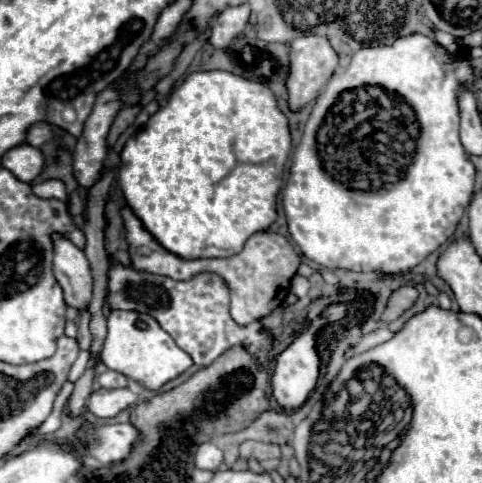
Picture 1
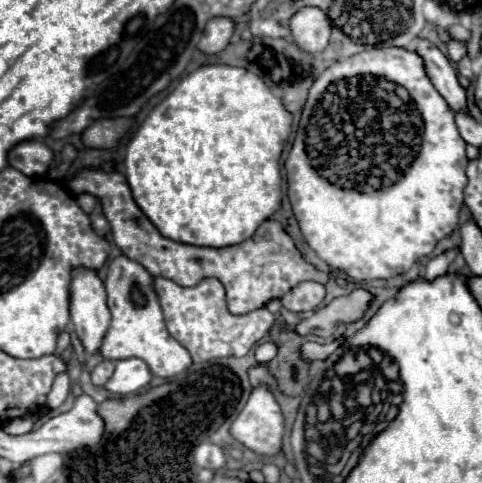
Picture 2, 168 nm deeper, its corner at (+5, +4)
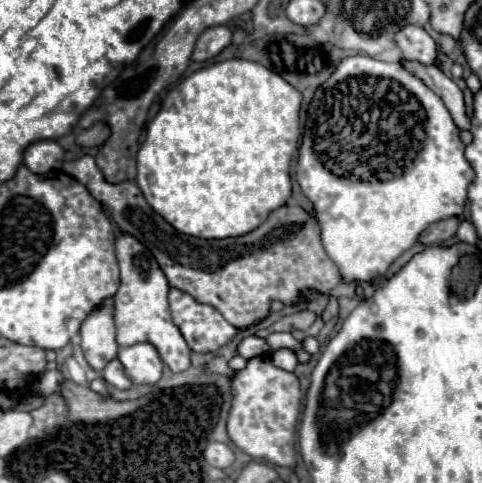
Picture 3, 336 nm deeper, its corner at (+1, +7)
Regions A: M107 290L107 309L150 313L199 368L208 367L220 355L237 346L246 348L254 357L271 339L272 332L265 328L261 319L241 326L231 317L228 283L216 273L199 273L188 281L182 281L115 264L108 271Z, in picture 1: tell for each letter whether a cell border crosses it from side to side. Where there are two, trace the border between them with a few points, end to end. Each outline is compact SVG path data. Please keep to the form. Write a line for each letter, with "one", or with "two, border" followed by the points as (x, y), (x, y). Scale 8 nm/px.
A: one

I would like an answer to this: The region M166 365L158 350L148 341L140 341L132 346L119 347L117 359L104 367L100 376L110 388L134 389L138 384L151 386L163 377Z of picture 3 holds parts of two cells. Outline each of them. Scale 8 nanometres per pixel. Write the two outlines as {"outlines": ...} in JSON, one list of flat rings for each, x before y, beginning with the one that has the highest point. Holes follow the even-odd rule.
{"outlines":[[[148,341,119,347,117,360,124,366,125,373,132,379,134,387,138,387,138,384,146,384,145,387,148,387,159,382,166,367,158,350]],[[115,359,110,361,110,363,104,367,100,376,103,377,103,380,106,380,112,389,114,389,114,386,116,386,116,388,120,388,120,390,135,388,132,379,126,375,124,366,122,366,120,360]]]}

